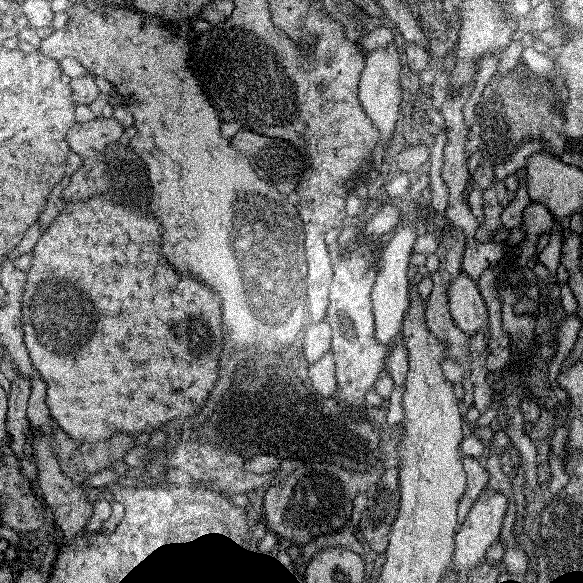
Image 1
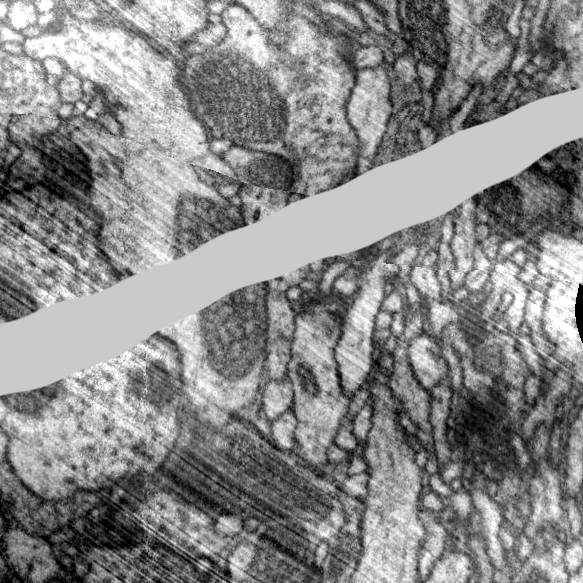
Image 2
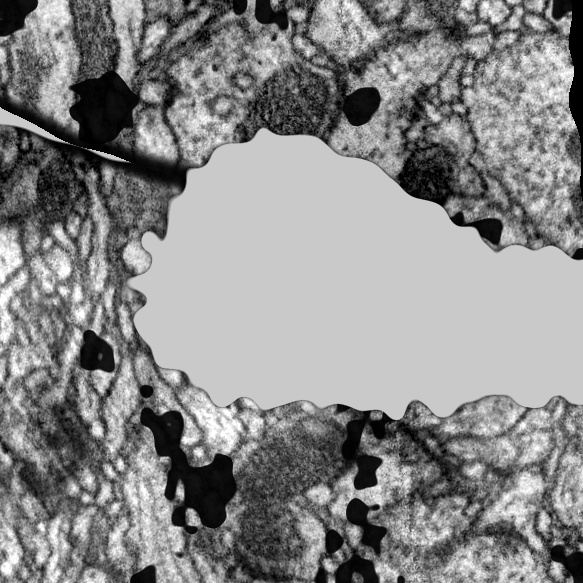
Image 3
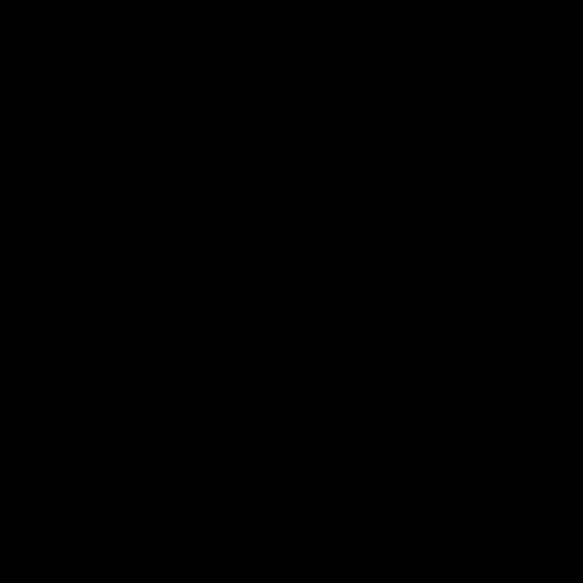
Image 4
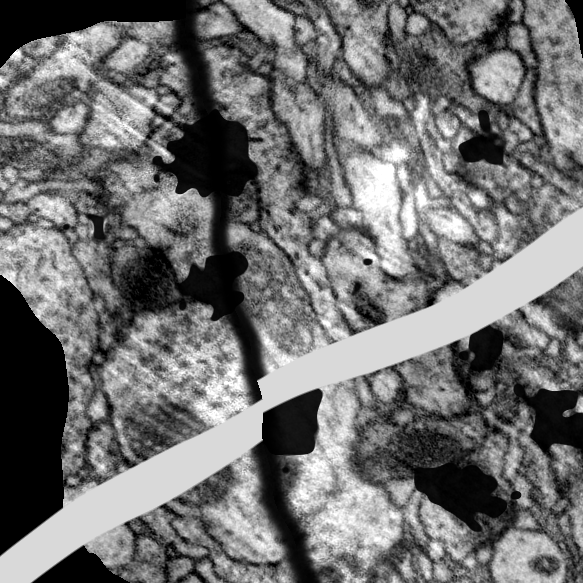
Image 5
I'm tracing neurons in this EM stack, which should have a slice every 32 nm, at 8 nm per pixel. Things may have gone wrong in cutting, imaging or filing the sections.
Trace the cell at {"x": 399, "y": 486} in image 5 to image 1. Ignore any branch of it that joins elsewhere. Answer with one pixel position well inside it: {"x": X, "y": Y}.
{"x": 263, "y": 464}

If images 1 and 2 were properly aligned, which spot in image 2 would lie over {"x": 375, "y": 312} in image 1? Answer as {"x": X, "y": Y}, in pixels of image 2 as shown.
{"x": 338, "y": 371}

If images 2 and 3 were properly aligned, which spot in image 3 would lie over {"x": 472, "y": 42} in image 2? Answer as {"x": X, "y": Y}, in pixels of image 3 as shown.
{"x": 48, "y": 86}

